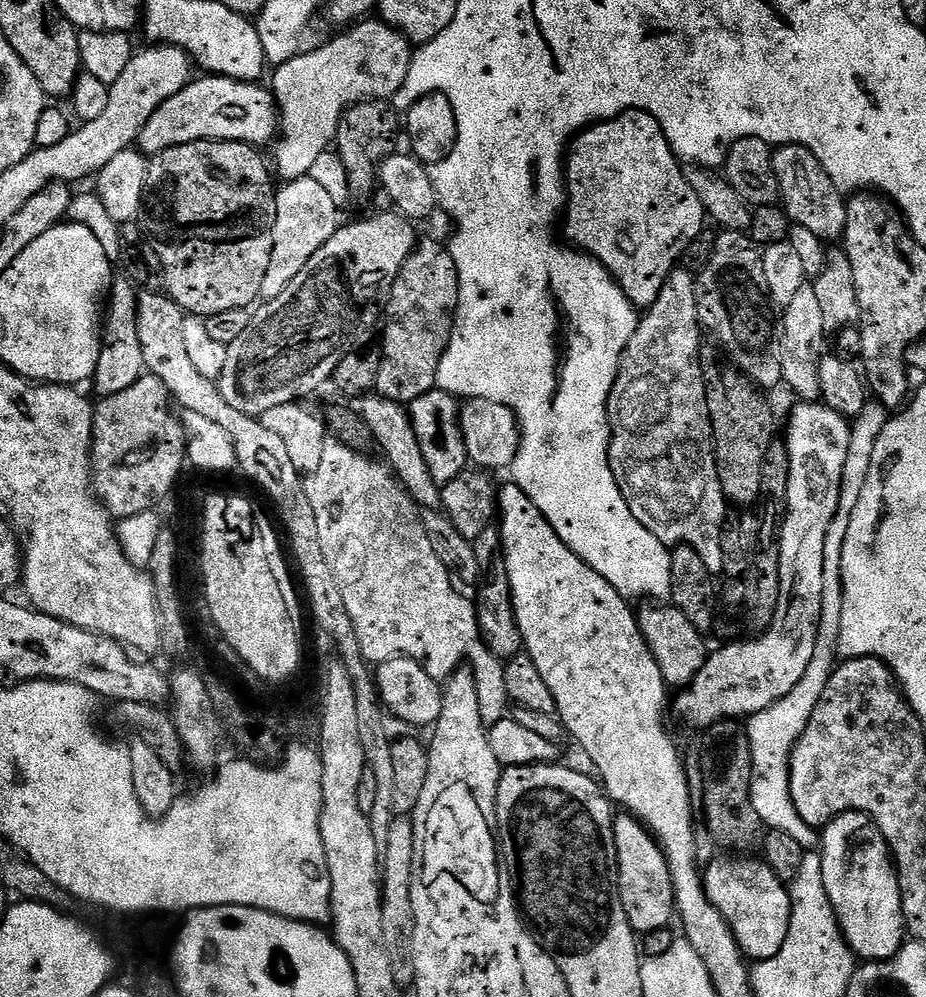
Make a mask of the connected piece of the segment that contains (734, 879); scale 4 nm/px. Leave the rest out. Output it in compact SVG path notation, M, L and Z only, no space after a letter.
M736 854L725 856L728 856L725 860L716 858L703 869L706 894L722 918L726 918L738 946L749 961L774 958L774 954L782 950L782 942L786 942L790 930L792 898L789 889L763 859L741 858Z

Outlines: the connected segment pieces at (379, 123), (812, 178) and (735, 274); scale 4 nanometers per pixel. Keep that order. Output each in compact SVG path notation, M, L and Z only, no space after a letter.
M370 100L352 106L341 118L335 147L340 147L340 164L348 179L348 192L356 200L368 200L378 188L378 173L381 164L397 151L396 135L401 135L402 120L388 109L387 103Z
M797 144L779 145L772 153L772 161L774 174L778 174L782 207L793 225L806 226L806 230L818 234L822 241L839 241L846 230L846 196L834 186L830 174L822 170L822 162L818 162L810 150Z
M743 232L719 233L716 245L712 248L712 257L708 265L696 276L696 297L698 298L698 318L701 329L713 332L724 343L723 351L727 359L735 364L753 384L764 382L764 390L774 390L781 387L784 375L782 374L782 362L779 351L773 350L774 341L778 336L778 320L772 317L774 305L768 299L768 287L762 270L764 257L761 249L753 244L751 235Z

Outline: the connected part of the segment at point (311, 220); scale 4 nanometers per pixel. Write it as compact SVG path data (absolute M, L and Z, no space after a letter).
M314 176L287 181L280 187L276 192L274 250L271 251L268 275L291 278L300 274L314 254L334 236L341 220L331 192Z

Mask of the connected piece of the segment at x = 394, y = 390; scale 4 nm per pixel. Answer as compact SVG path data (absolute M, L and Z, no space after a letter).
M421 239L416 245L415 252L408 255L408 261L402 266L402 270L398 274L398 278L392 287L392 296L388 299L386 305L386 323L382 328L382 336L384 332L384 345L378 349L380 357L380 365L378 366L378 382L376 383L374 392L377 396L385 396L387 400L394 401L395 404L403 404L411 406L415 400L422 398L422 394L433 391L436 388L436 379L438 378L438 366L444 357L446 346L452 337L452 328L456 325L456 311L458 310L458 298L460 297L460 283L458 282L458 270L454 266L454 258L451 251L447 247L444 248L436 240Z

